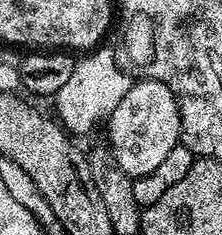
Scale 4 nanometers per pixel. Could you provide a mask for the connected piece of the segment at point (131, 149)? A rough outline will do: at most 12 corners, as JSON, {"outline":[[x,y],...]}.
{"outline":[[138,79],[112,109],[105,142],[132,177],[182,137],[172,89]]}

